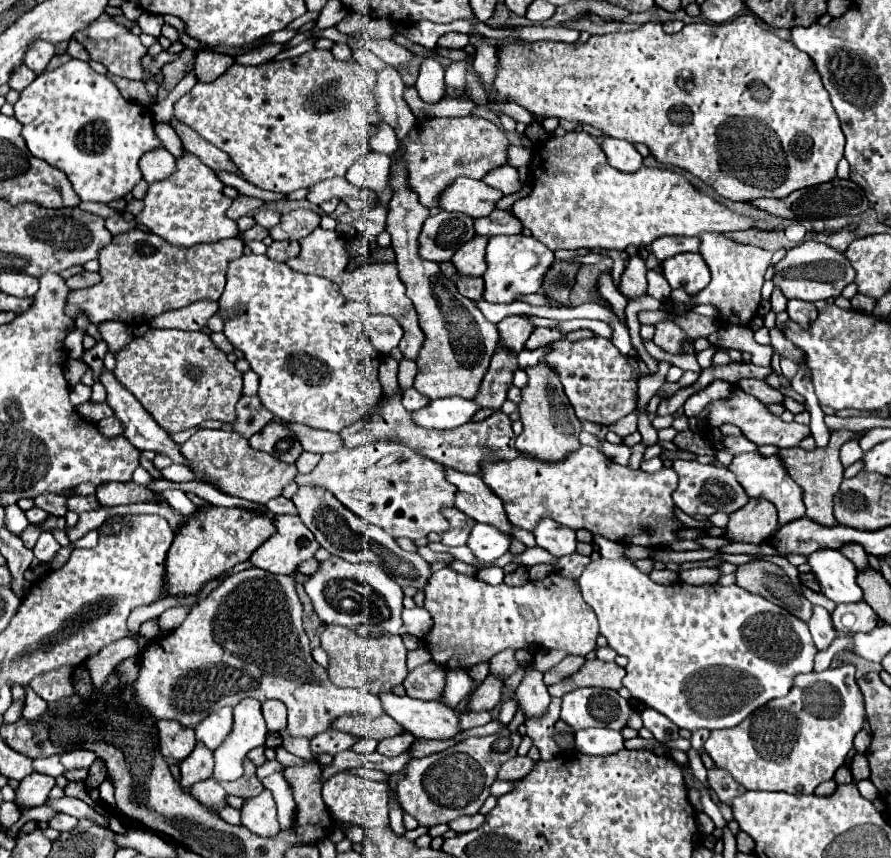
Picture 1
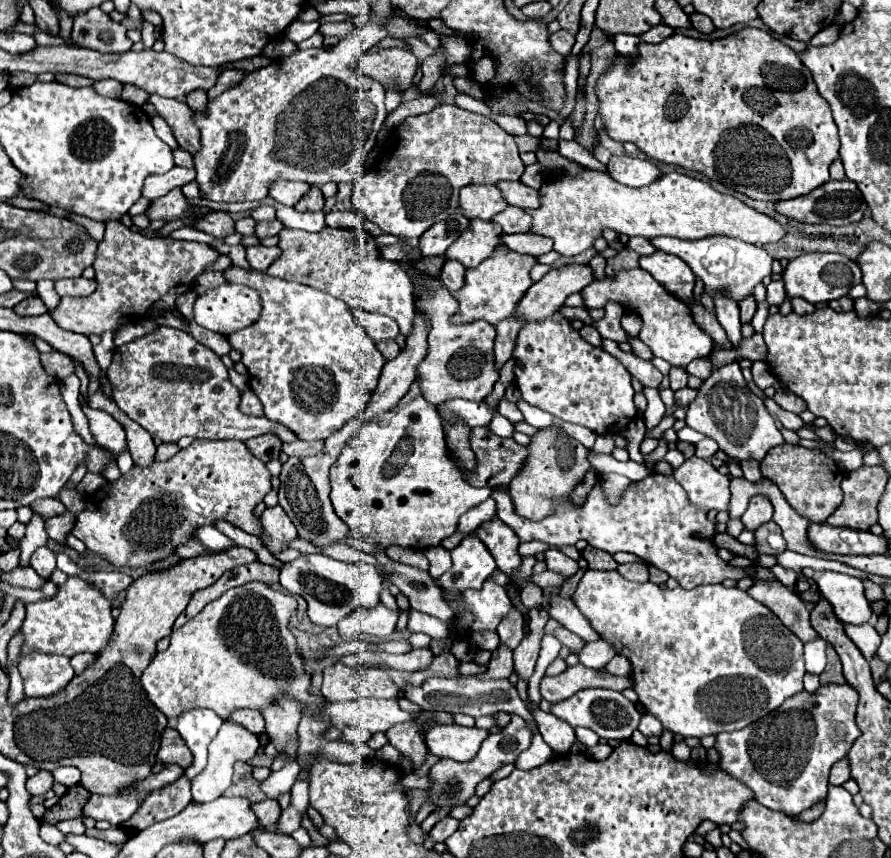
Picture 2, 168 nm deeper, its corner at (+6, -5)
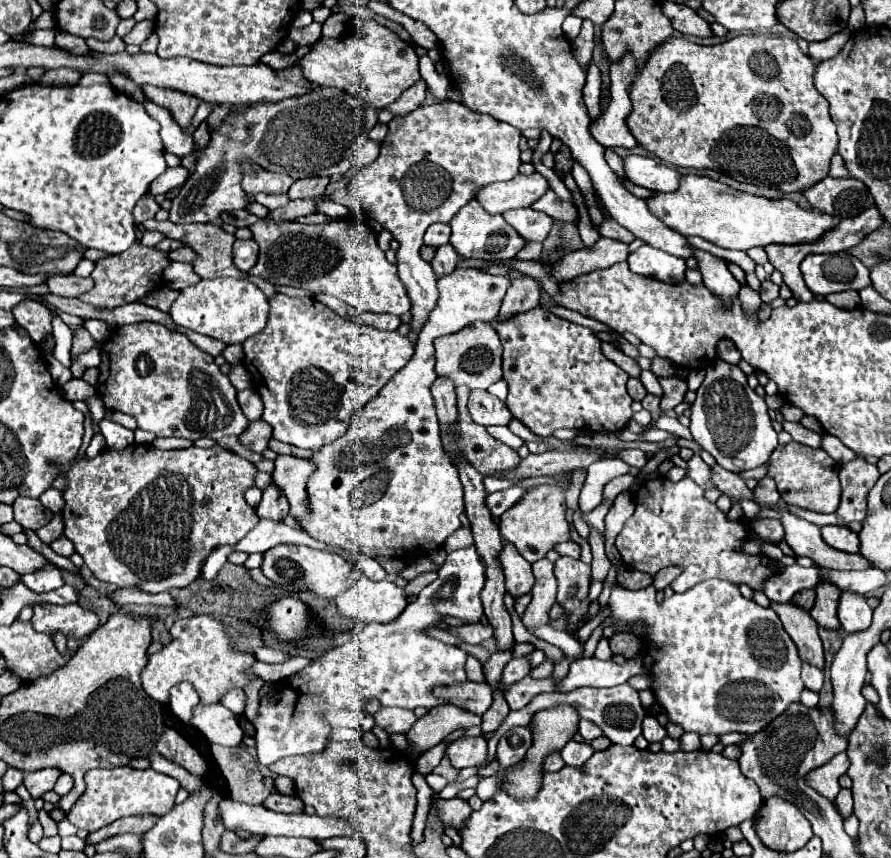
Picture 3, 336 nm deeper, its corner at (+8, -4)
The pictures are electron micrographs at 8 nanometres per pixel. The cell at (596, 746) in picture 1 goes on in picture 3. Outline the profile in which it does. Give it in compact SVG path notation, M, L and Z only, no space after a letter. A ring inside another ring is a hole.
M580 720L580 724L578 724L578 732L582 734L582 738L584 738L586 742L592 742L594 738L602 736L602 730L598 730L598 726L594 726L592 722L586 722L586 720Z

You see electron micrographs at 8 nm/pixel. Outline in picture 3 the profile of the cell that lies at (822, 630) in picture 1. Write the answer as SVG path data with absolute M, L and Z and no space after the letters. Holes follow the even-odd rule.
M804 662L804 664L802 664L802 680L804 680L806 688L810 688L810 690L814 690L814 692L820 692L824 674L822 674L822 670L820 670L818 666L812 666L812 664Z

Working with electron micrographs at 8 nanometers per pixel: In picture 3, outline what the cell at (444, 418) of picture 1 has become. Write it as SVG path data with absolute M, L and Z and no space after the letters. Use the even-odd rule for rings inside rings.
M472 390L470 392L468 412L470 412L472 420L476 424L482 424L482 426L490 426L490 424L506 426L512 418L506 404L484 390Z

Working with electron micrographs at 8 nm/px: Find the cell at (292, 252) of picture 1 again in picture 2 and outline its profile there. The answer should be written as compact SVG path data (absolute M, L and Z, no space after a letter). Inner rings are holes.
M264 245L246 247L246 259L250 267L256 271L266 271L278 255L280 255L280 247L264 247Z

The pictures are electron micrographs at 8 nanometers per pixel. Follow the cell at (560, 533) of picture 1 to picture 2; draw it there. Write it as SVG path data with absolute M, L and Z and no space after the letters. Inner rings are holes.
M548 549L546 551L546 565L550 571L560 573L564 579L572 577L578 571L578 563L570 557L566 557L564 553L560 553L558 549Z

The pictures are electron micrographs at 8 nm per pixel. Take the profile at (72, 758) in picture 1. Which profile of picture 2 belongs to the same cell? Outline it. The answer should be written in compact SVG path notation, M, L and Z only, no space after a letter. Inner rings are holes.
M58 767L58 769L54 769L52 773L54 773L56 783L60 783L60 785L64 785L64 787L72 787L72 785L76 785L78 779L80 779L80 771L78 771L76 767Z

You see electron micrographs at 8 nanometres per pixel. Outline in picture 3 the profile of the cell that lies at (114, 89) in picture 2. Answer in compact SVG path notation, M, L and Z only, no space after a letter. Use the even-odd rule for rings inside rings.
M96 72L84 74L84 76L80 78L80 84L82 84L82 86L90 86L90 84L106 84L106 86L112 88L112 82L108 80L108 76L106 76L106 74L96 74Z

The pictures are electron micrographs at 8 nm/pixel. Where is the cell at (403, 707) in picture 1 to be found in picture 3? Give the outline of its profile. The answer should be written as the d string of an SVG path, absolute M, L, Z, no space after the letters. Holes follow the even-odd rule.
M462 736L446 746L446 756L458 770L478 766L486 760L486 740L482 736Z

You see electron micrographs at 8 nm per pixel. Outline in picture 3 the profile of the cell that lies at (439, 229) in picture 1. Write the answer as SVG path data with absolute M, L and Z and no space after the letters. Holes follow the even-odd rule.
M432 224L432 226L426 230L426 234L424 234L424 244L426 244L426 246L434 246L434 248L444 246L444 244L448 244L450 232L452 232L452 230L450 230L448 224Z

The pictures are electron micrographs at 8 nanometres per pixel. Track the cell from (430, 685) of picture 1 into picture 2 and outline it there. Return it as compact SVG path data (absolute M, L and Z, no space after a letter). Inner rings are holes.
M432 677L420 687L408 687L406 697L418 703L424 711L448 711L448 713L464 713L470 717L494 715L498 711L510 711L520 715L524 721L534 721L524 701L520 699L516 687L510 679L476 679L476 677L458 677L458 679L438 679Z

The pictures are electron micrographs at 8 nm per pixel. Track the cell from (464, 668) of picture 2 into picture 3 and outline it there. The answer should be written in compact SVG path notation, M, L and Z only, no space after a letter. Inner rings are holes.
M492 654L486 662L484 662L484 666L482 666L482 670L484 670L484 676L486 676L486 680L490 682L490 684L496 684L496 680L500 680L500 676L502 676L502 668L506 666L506 662L512 658L512 654Z

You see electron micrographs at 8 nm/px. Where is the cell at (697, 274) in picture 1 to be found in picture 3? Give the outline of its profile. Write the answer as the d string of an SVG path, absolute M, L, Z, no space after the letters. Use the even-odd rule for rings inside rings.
M646 244L628 256L628 266L632 272L670 284L684 282L686 274L686 262L682 258L666 254L662 250L654 250Z

